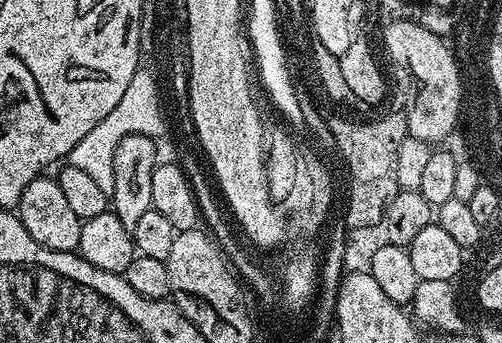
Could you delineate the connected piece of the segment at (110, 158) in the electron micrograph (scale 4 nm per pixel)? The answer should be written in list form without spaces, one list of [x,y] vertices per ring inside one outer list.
[[[137,71],[127,84],[119,105],[115,105],[115,109],[111,109],[111,113],[107,113],[107,117],[103,117],[103,121],[99,121],[99,125],[95,125],[95,129],[91,129],[91,133],[87,133],[87,137],[83,137],[83,141],[79,141],[75,149],[71,149],[67,157],[68,166],[87,173],[99,184],[99,189],[103,189],[105,195],[112,196],[115,185],[115,145],[119,145],[119,141],[123,141],[123,137],[128,135],[150,135],[159,131],[161,115],[157,108],[153,79]]]

